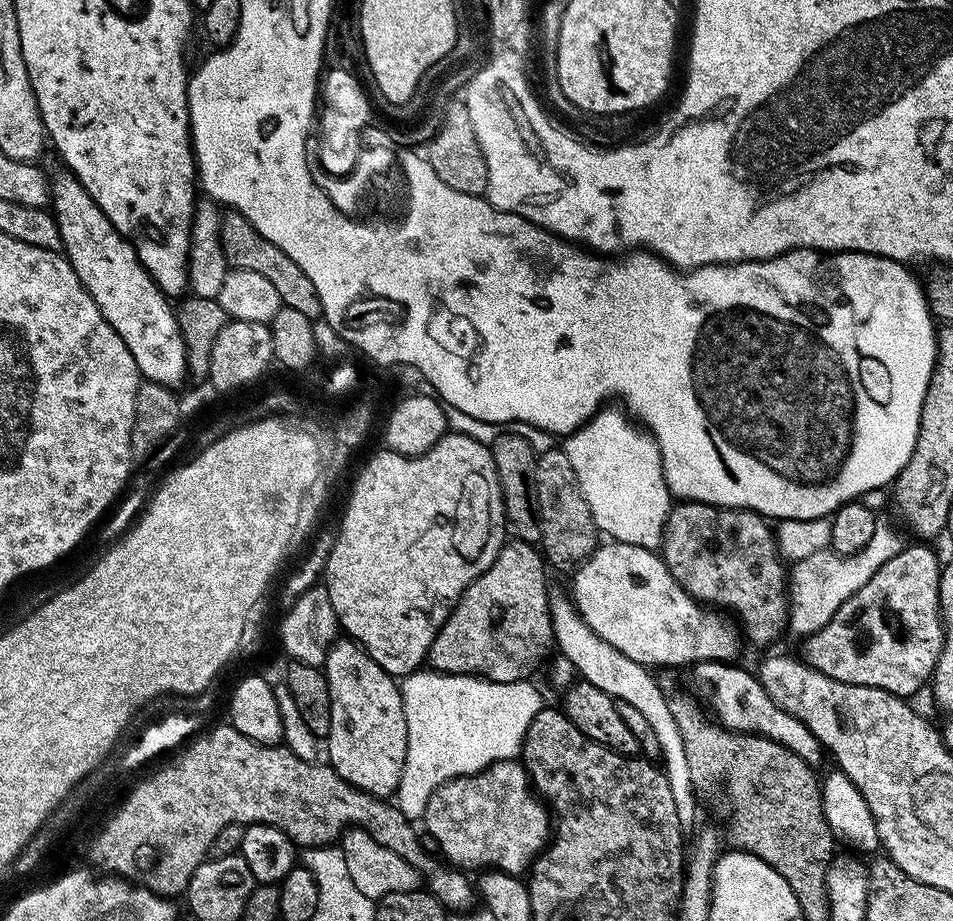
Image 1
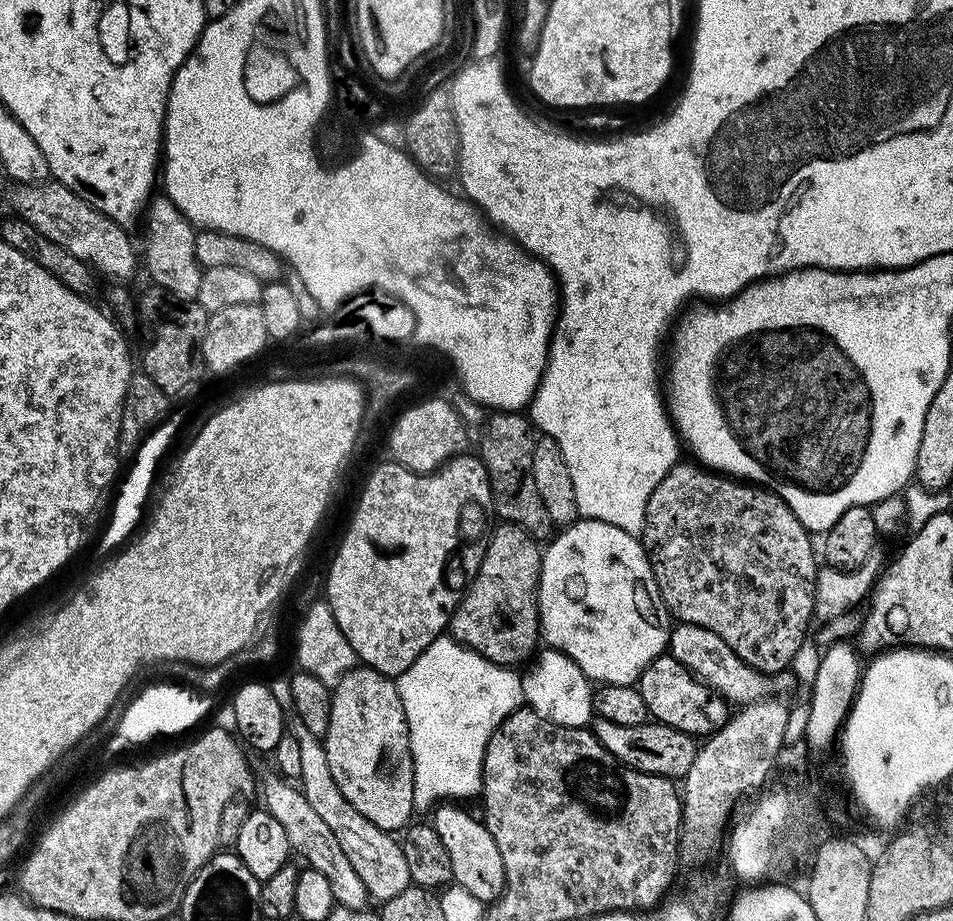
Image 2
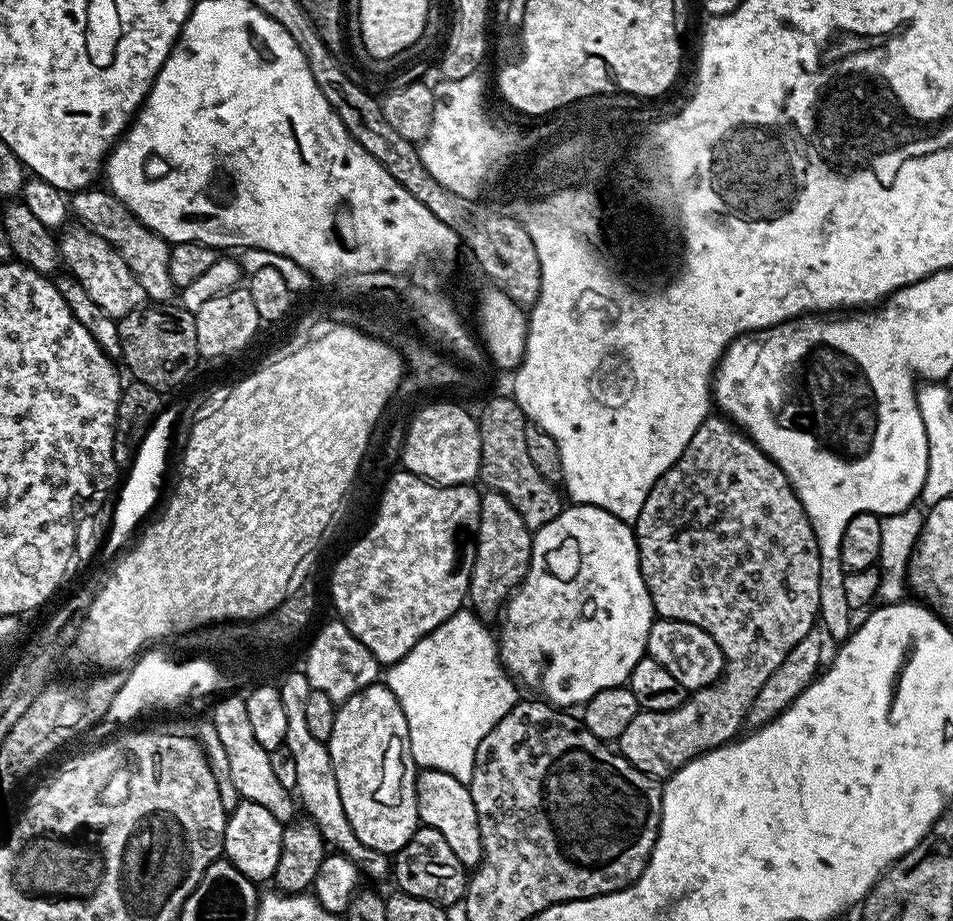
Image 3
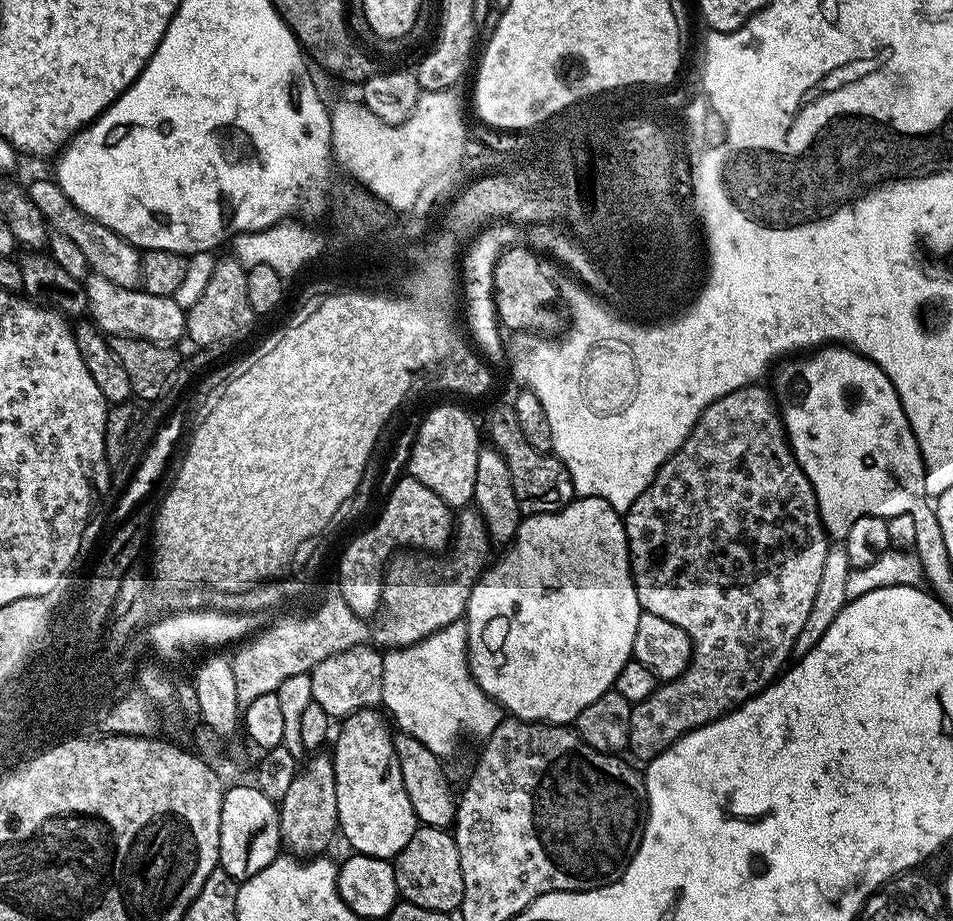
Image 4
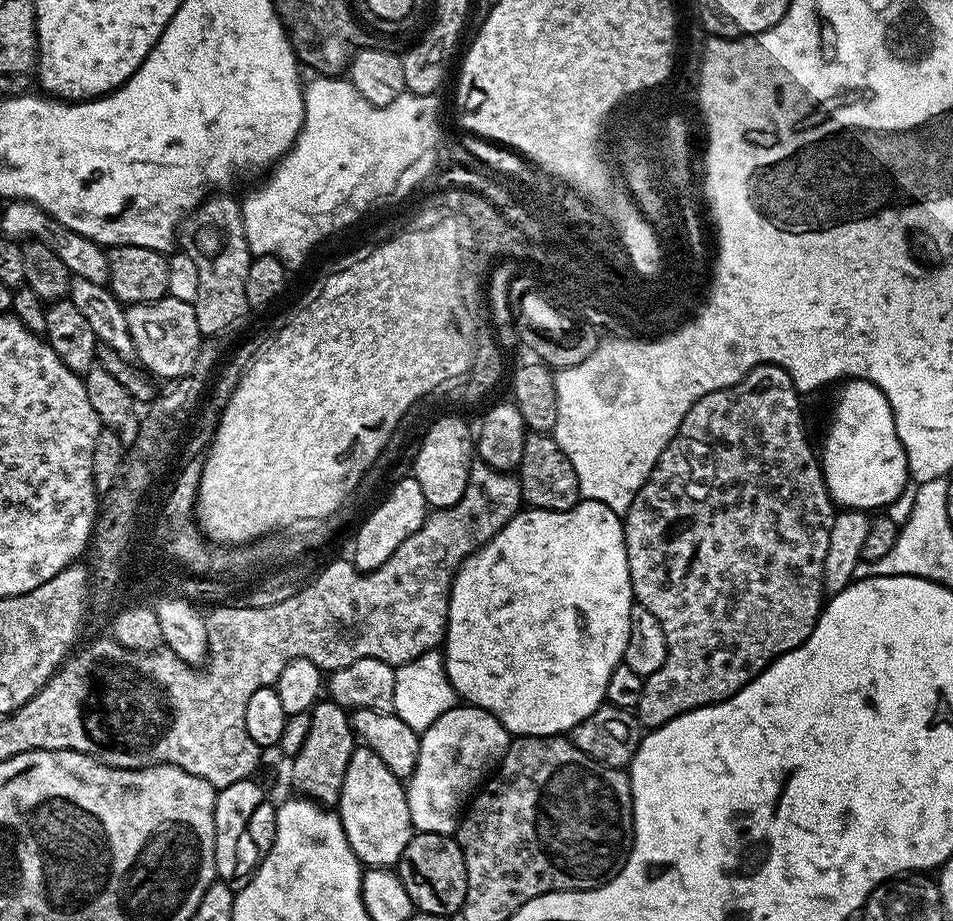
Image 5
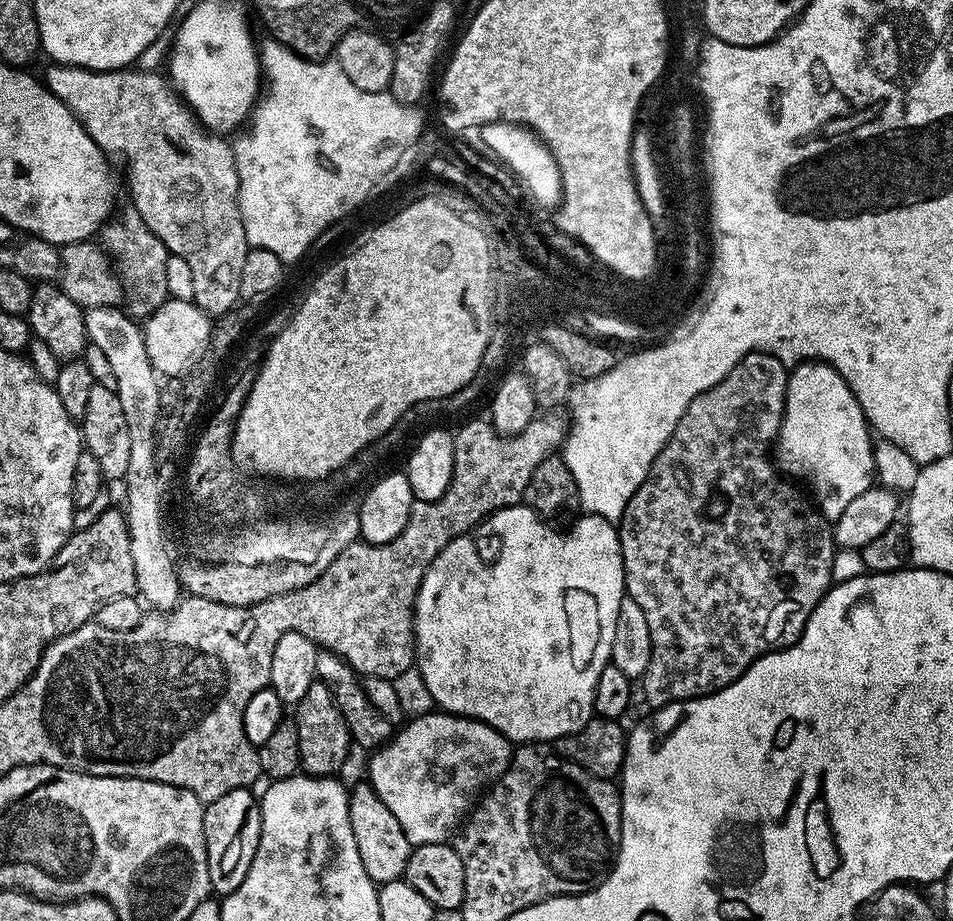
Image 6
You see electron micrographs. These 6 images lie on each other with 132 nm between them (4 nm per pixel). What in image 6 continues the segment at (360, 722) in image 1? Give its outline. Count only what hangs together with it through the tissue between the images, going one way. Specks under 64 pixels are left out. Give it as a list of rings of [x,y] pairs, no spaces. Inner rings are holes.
[[[363,783],[356,789],[351,789],[348,797],[348,817],[354,830],[354,842],[358,842],[358,858],[362,858],[362,866],[366,866],[366,874],[372,883],[379,886],[401,879],[405,875],[408,856],[414,848],[408,843],[406,834],[402,834],[398,818],[390,814],[390,806],[382,802],[382,798],[372,789],[371,783]]]

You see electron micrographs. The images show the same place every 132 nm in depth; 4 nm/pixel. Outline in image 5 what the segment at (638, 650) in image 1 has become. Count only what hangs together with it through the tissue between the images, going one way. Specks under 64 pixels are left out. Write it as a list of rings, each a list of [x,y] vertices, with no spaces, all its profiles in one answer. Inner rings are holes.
[[[585,499],[565,512],[551,512],[541,508],[521,510],[513,520],[506,522],[506,526],[502,526],[502,530],[498,530],[498,534],[494,534],[494,538],[490,538],[476,552],[471,552],[460,563],[460,568],[452,579],[452,589],[448,595],[448,628],[444,632],[442,645],[444,669],[461,701],[494,714],[494,718],[498,718],[498,722],[502,722],[504,729],[513,737],[571,733],[578,722],[590,718],[590,714],[594,714],[594,710],[605,703],[606,682],[610,682],[610,674],[614,674],[616,667],[623,661],[626,642],[630,638],[633,603],[621,513],[610,510],[610,506],[597,500]]]

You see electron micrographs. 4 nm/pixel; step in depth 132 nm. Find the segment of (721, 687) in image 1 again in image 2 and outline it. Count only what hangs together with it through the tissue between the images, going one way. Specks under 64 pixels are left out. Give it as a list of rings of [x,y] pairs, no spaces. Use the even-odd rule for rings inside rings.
[[[671,654],[654,658],[654,662],[650,662],[646,670],[642,670],[638,687],[646,702],[649,717],[655,723],[682,730],[697,738],[707,738],[717,732],[730,715],[729,701],[701,680],[697,680],[691,672],[686,671],[682,662],[675,660]]]

